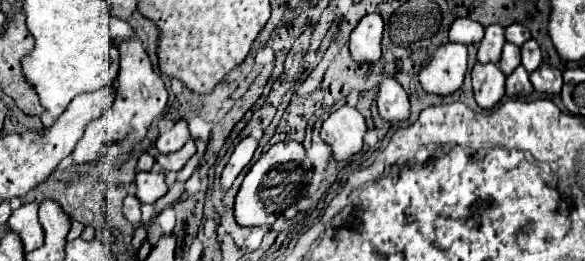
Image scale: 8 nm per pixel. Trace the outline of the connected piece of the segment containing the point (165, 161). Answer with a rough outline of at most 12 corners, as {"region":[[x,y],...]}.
{"region":[[194,138],[174,154],[156,158],[166,172],[182,170],[194,154]]}

